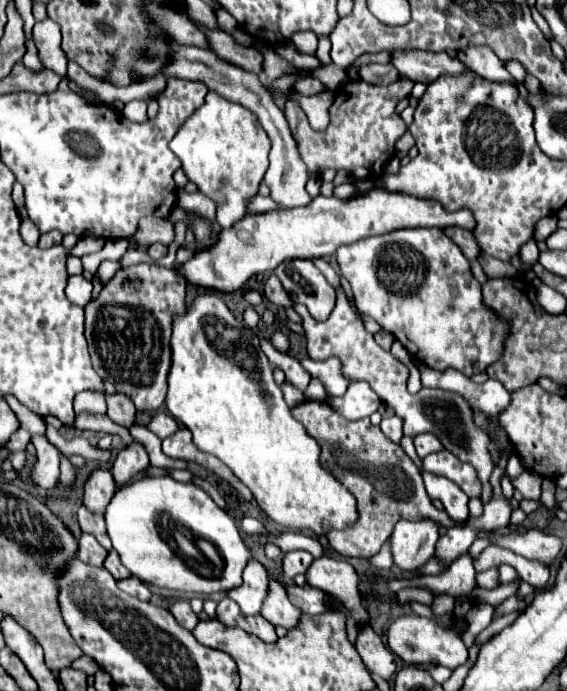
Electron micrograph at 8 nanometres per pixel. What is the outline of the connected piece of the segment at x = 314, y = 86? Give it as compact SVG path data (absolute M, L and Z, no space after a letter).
M309 77L309 79L299 79L293 89L301 95L317 95L321 91L325 91L325 85L321 81L317 81L315 77Z

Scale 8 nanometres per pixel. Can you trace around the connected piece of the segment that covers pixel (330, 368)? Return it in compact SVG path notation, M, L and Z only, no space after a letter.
M337 357L325 359L325 361L313 361L313 359L303 359L301 365L311 373L311 377L317 377L329 395L345 395L349 379L345 379L343 371L341 371L341 361Z

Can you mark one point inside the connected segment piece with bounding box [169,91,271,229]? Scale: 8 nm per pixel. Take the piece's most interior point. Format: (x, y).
(224, 151)

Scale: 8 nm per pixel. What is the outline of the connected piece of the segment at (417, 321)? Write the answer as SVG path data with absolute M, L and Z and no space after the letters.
M417 227L367 237L353 245L339 247L337 263L351 285L359 311L383 325L413 357L417 357L427 367L437 371L451 367L461 371L465 377L471 377L475 373L483 373L503 355L503 341L509 335L509 323L483 305L481 283L473 277L469 261L441 229Z

